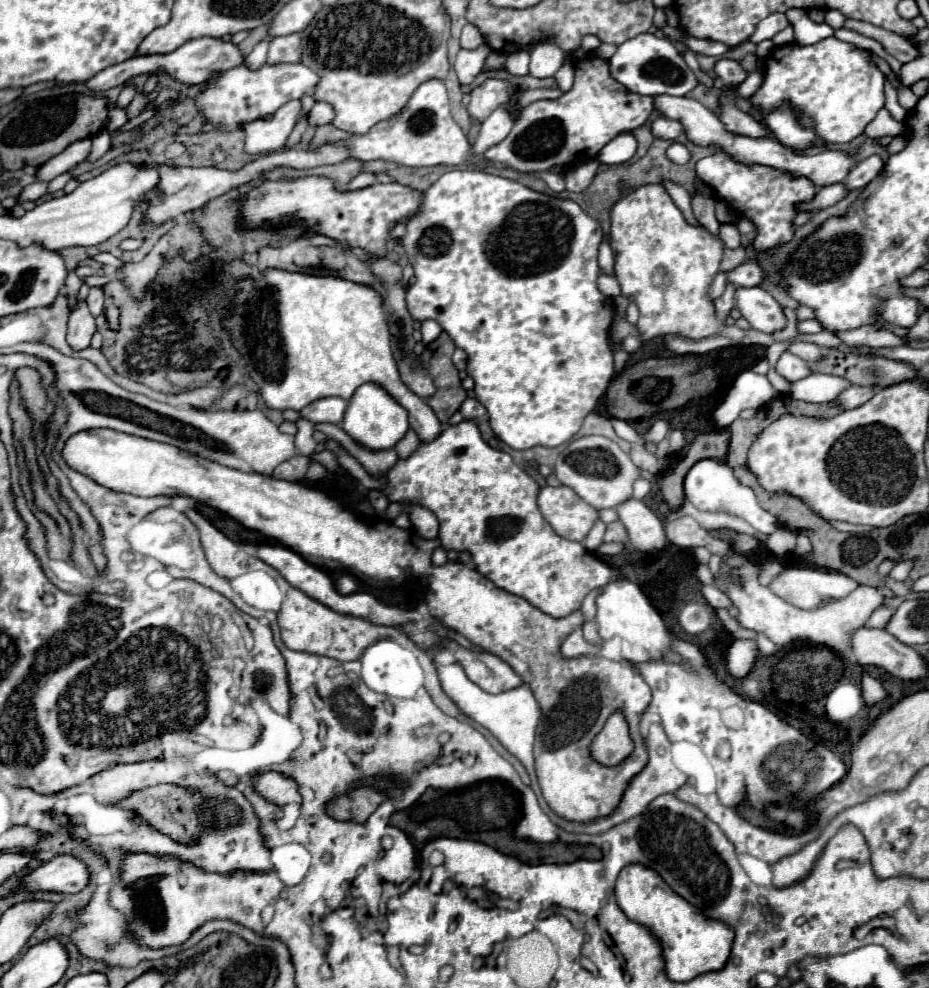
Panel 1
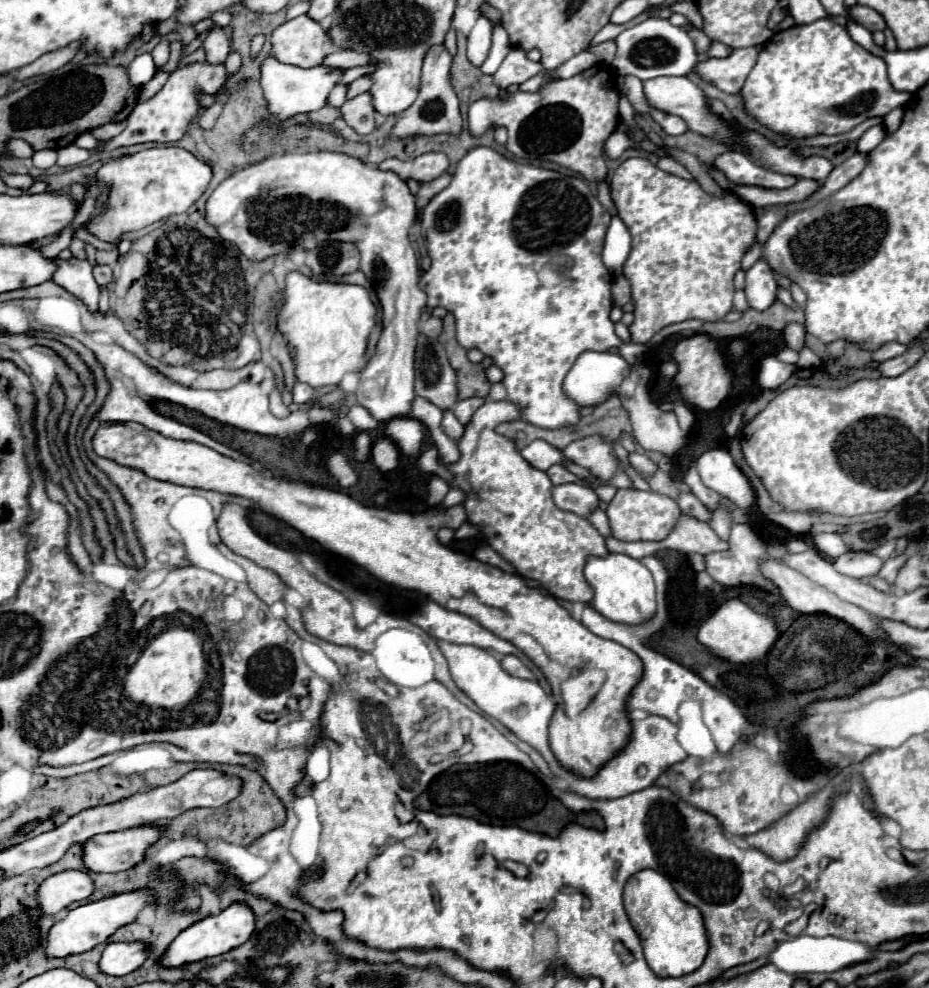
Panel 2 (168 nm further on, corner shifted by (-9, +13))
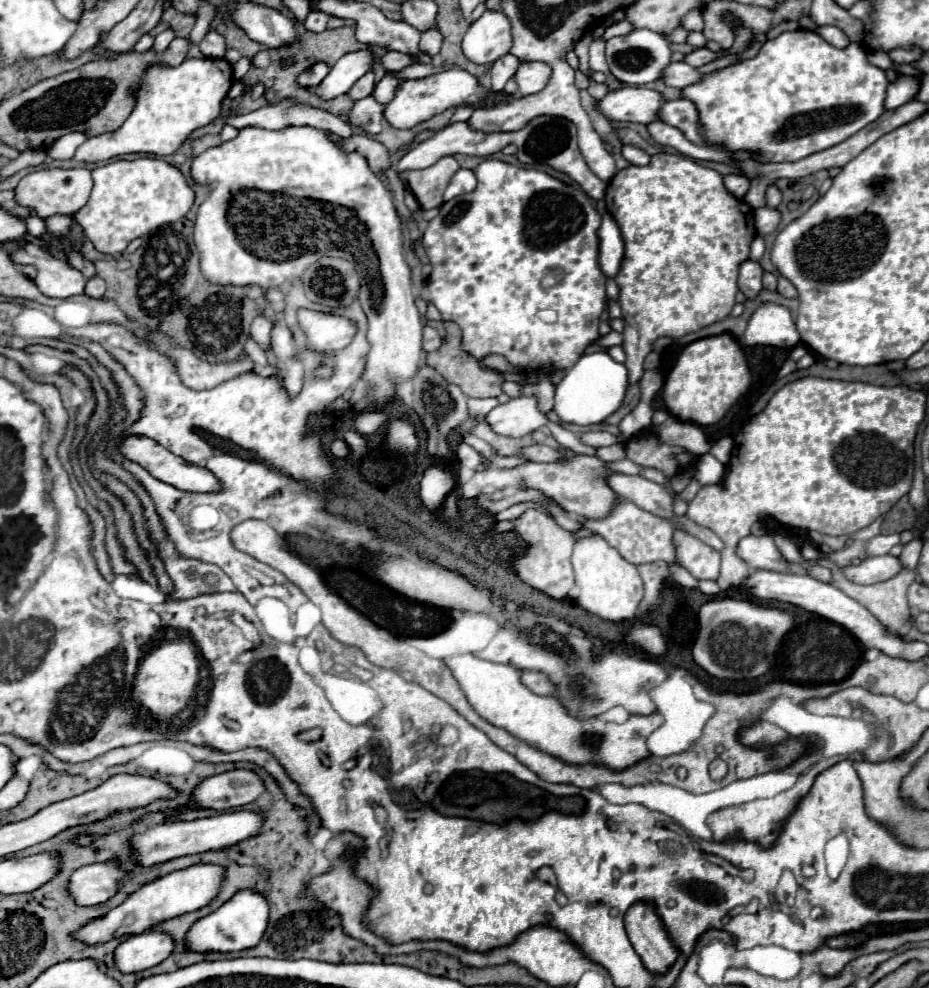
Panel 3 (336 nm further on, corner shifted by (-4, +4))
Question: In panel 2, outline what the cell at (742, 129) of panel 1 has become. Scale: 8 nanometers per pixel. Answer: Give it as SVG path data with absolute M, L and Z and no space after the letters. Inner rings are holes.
M743 47L733 49L733 53L725 59L703 59L697 61L697 67L693 69L703 81L715 85L717 89L725 93L739 93L749 71L753 69L757 61L759 49L757 47Z

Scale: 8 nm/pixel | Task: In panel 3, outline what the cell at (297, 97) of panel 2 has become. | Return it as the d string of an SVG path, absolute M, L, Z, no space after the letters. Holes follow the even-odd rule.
M366 50L360 52L350 52L342 56L328 72L328 76L316 86L310 88L320 100L332 100L336 96L346 94L354 82L364 76L372 68L372 56Z

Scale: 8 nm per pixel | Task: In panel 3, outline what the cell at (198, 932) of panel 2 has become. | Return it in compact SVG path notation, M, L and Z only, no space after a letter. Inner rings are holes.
M242 890L242 892L234 894L228 902L224 902L216 912L198 920L188 930L186 940L184 940L186 950L200 952L200 954L246 950L246 948L252 948L260 942L260 936L264 934L266 924L268 924L268 904L266 904L266 900L252 890Z

